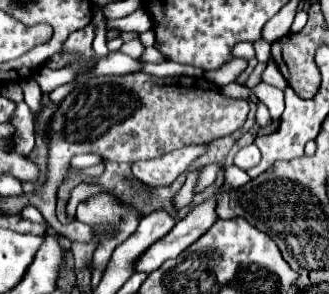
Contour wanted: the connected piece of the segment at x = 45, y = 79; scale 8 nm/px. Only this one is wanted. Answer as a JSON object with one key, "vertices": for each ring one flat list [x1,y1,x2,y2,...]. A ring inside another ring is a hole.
{"vertices":[[49,66,41,68,37,74,35,74,35,80,39,82,39,88,43,90,43,94,47,96,51,90,55,90,57,86,63,86,67,84,71,78,75,76,75,70,69,68,61,68,61,70,51,70]]}

